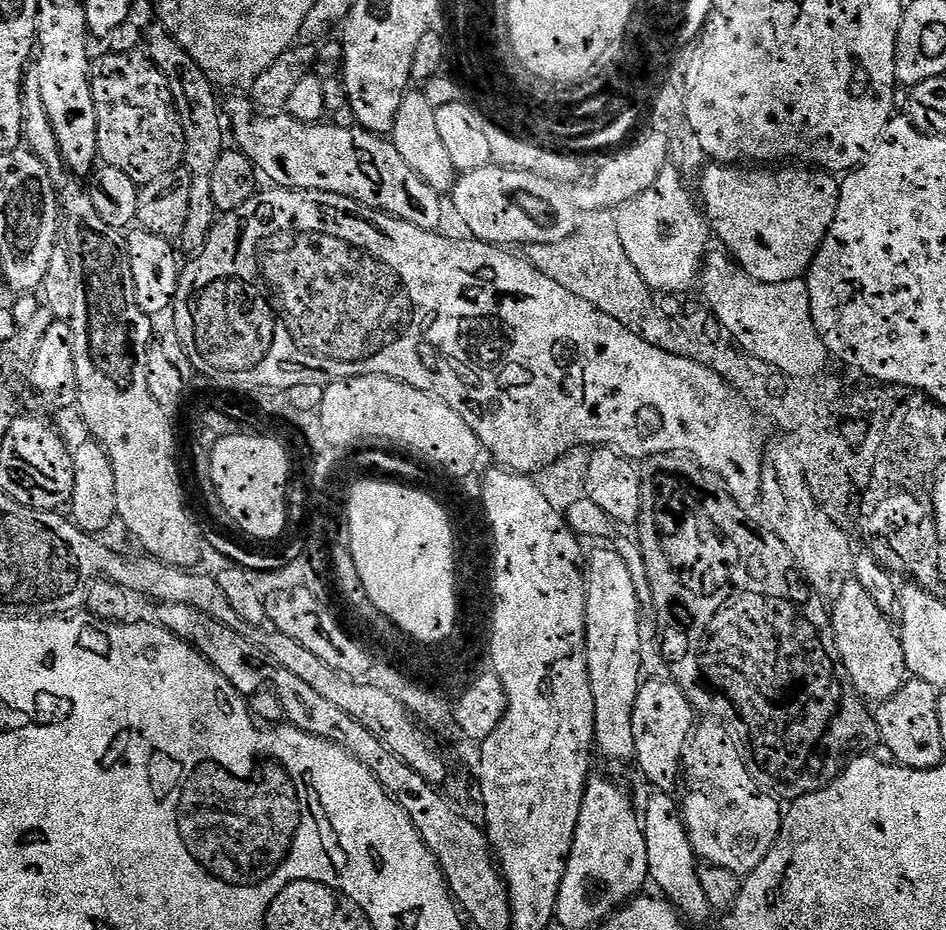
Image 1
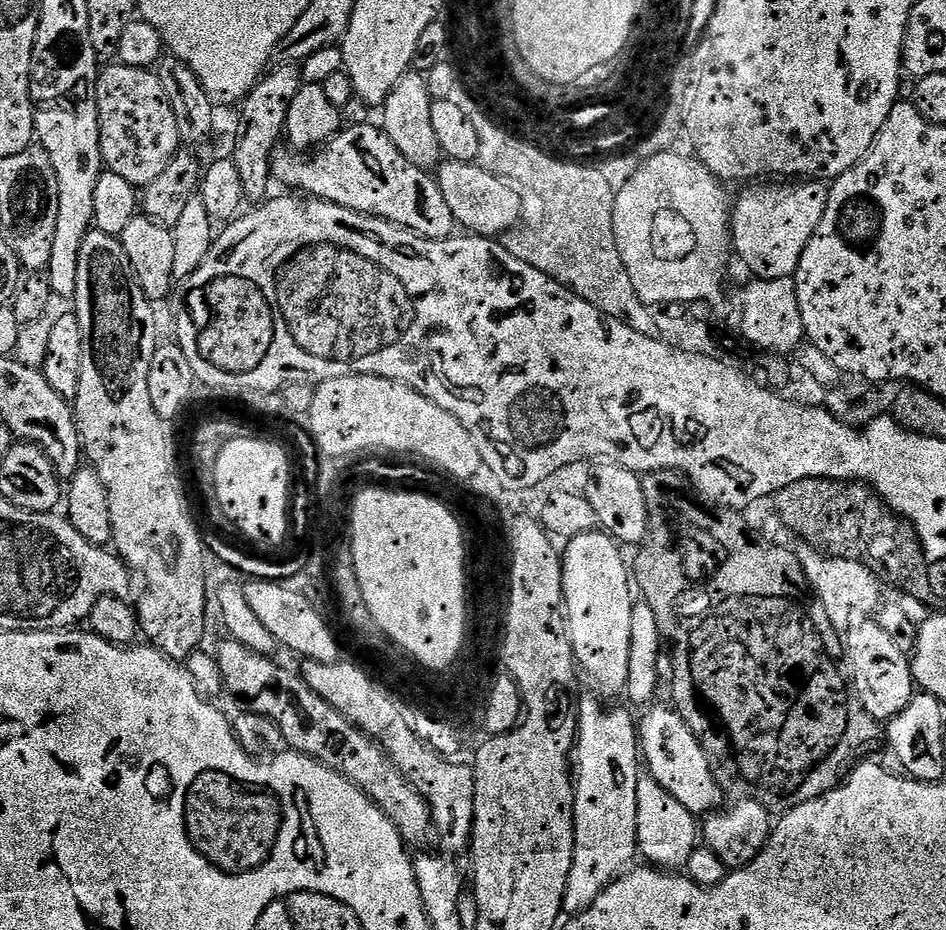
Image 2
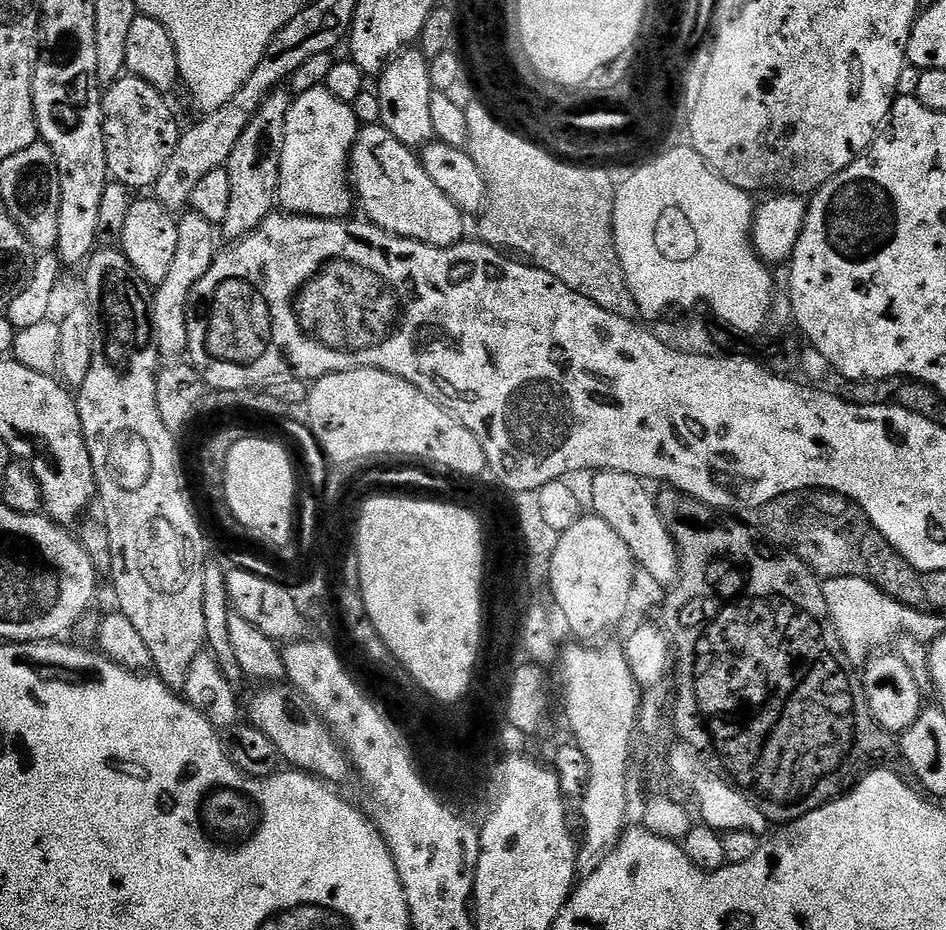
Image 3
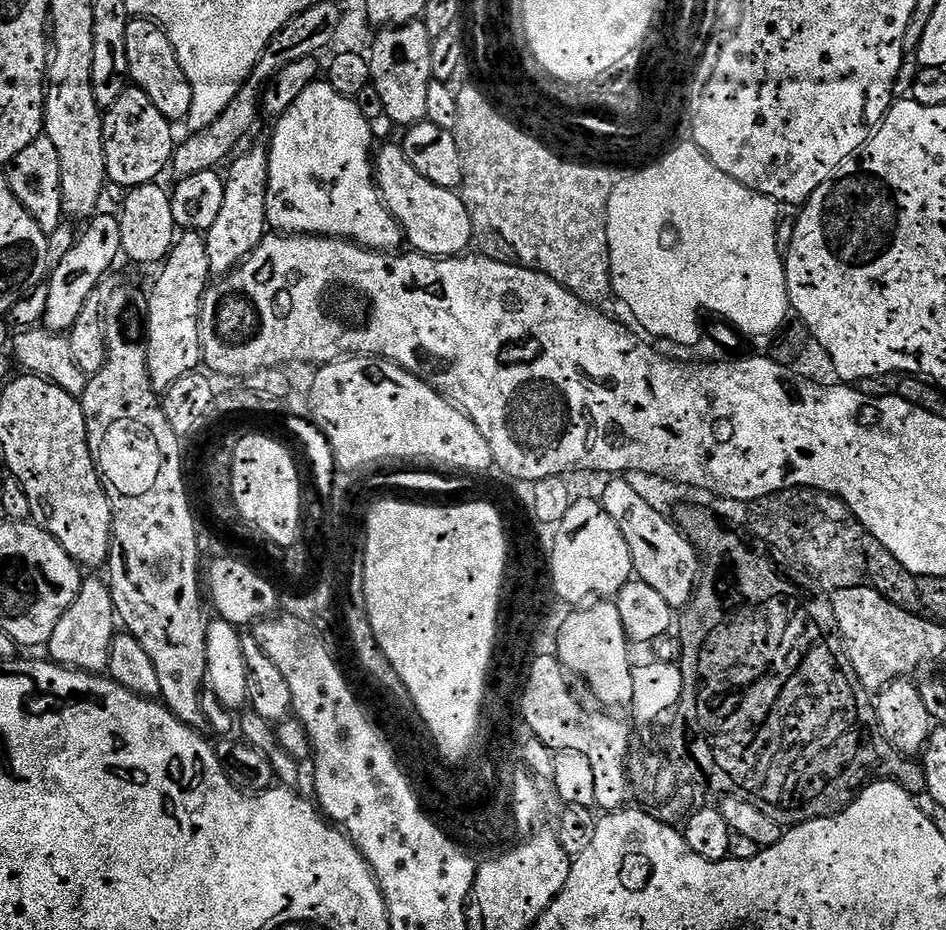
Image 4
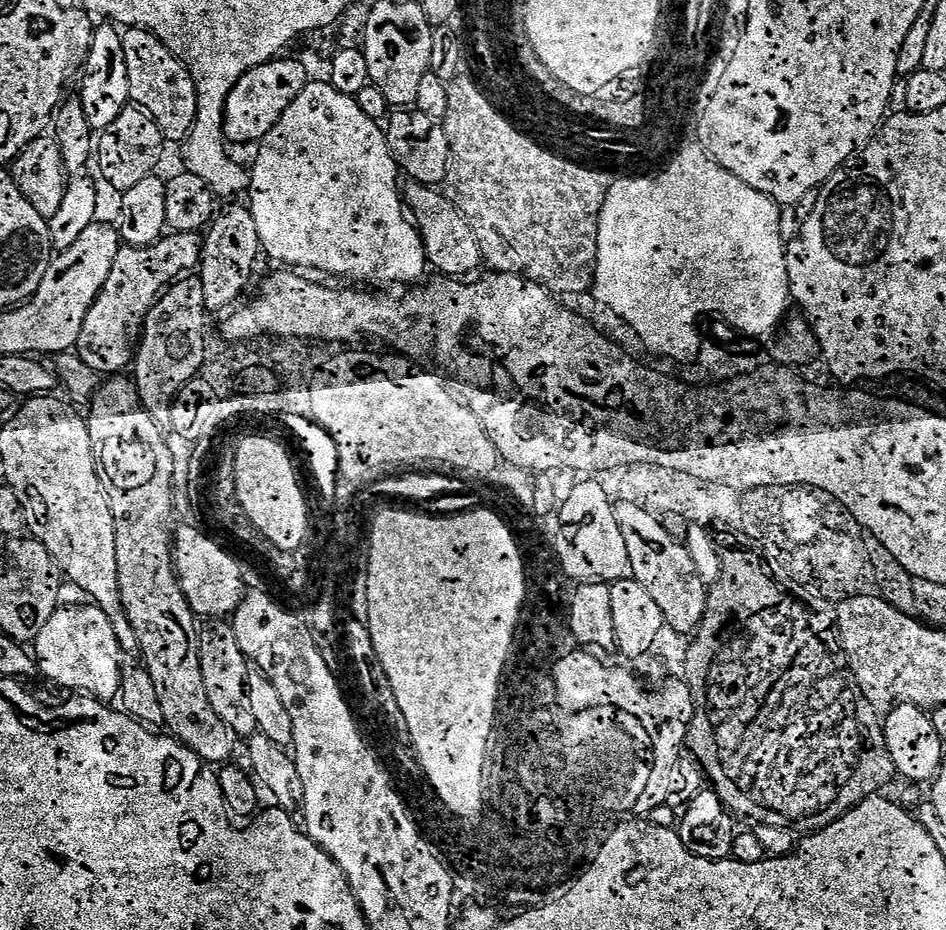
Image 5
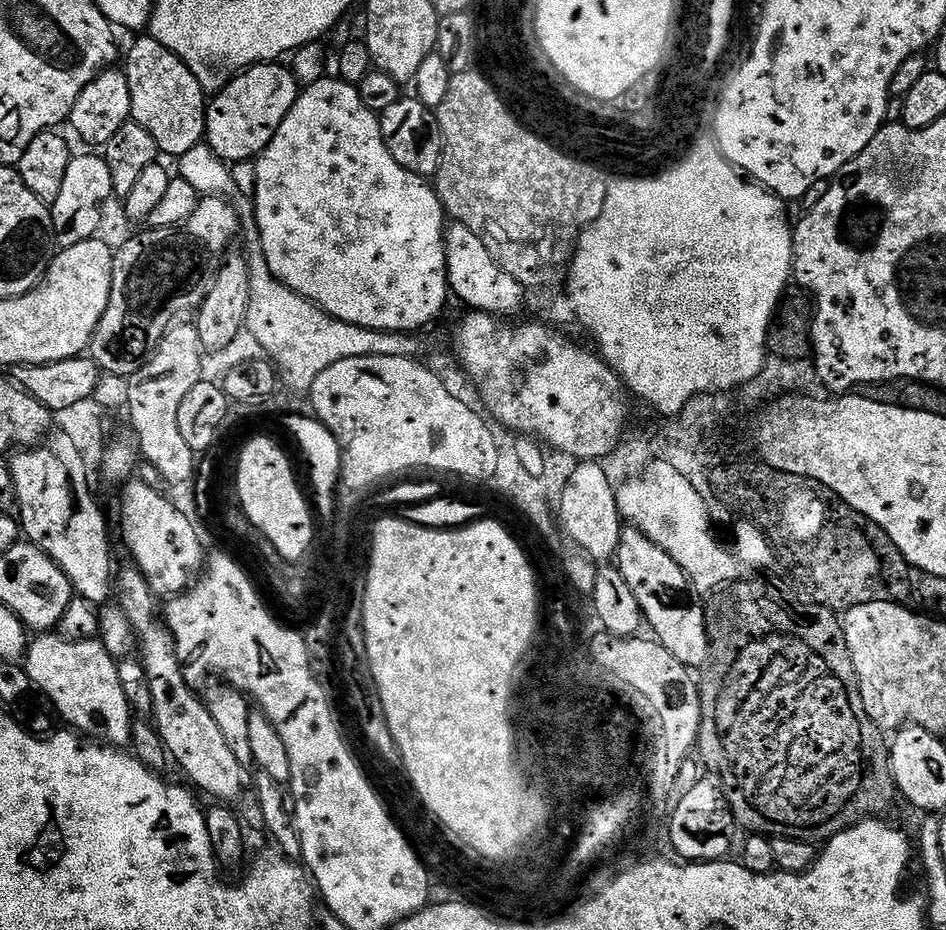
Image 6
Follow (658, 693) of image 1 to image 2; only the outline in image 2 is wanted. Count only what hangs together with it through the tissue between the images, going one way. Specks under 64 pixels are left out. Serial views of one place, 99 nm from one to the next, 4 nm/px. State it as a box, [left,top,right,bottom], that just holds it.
[638,707,722,816]

